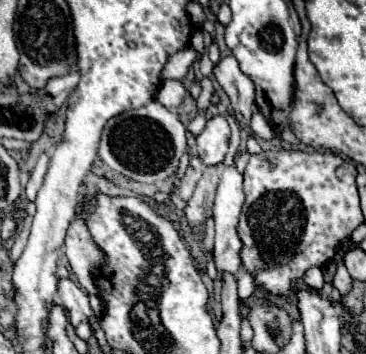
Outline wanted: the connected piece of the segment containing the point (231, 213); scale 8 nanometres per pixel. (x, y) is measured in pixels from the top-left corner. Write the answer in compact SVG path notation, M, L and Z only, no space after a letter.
M226 166L222 170L214 200L214 224L216 224L214 262L218 272L236 274L240 270L242 242L238 238L236 226L242 204L244 204L242 174L236 170L236 166Z

